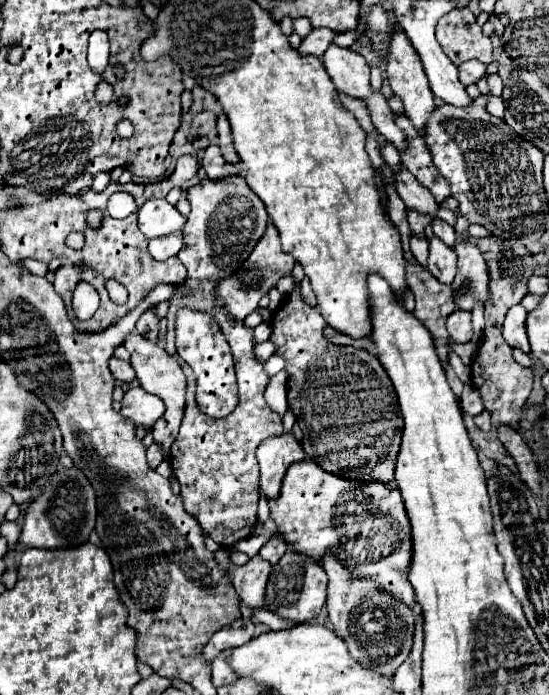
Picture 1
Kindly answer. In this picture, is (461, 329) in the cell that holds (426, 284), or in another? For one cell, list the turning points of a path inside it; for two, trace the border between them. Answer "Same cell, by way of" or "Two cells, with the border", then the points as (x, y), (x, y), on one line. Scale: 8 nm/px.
Two cells, with the border (450, 343), (448, 330), (445, 326), (446, 319), (448, 318), (448, 315), (450, 315), (450, 313), (453, 313), (457, 309)

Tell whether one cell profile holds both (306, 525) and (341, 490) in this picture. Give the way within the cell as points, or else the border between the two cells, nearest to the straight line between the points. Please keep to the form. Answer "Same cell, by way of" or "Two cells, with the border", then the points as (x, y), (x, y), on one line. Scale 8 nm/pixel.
Same cell, by way of (318, 519)

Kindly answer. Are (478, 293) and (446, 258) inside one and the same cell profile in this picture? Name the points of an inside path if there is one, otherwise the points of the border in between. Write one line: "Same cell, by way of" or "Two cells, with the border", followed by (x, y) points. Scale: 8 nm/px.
Two cells, with the border (451, 284), (453, 283), (457, 271), (457, 255), (453, 248)

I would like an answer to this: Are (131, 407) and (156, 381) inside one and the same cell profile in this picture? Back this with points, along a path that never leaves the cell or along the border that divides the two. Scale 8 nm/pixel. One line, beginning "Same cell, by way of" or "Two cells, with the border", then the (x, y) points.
Two cells, with the border (137, 383), (148, 393), (153, 393), (160, 397), (165, 405), (162, 418), (156, 421), (151, 430)

